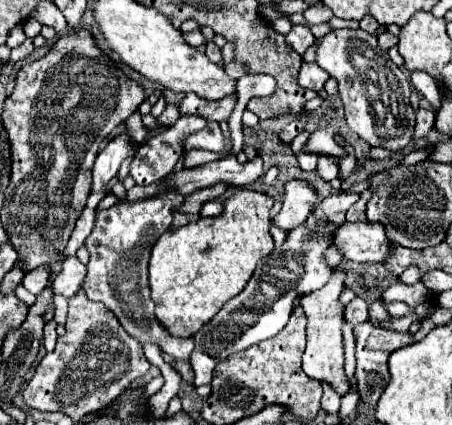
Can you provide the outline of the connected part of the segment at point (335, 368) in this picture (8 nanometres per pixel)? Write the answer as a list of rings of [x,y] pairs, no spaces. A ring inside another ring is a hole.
[[[335,268],[331,280],[321,290],[315,290],[301,298],[301,306],[307,316],[307,348],[303,354],[303,370],[307,376],[315,380],[329,382],[339,394],[349,392],[349,382],[343,372],[343,338],[341,338],[343,306],[339,304],[343,288],[345,288],[345,272]]]

